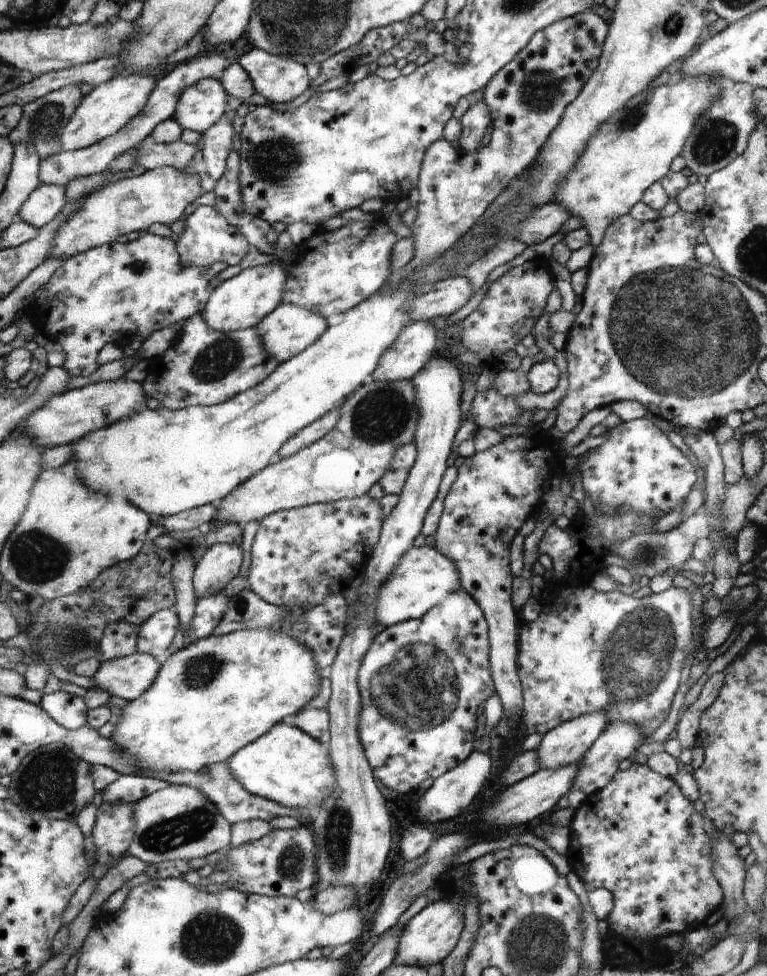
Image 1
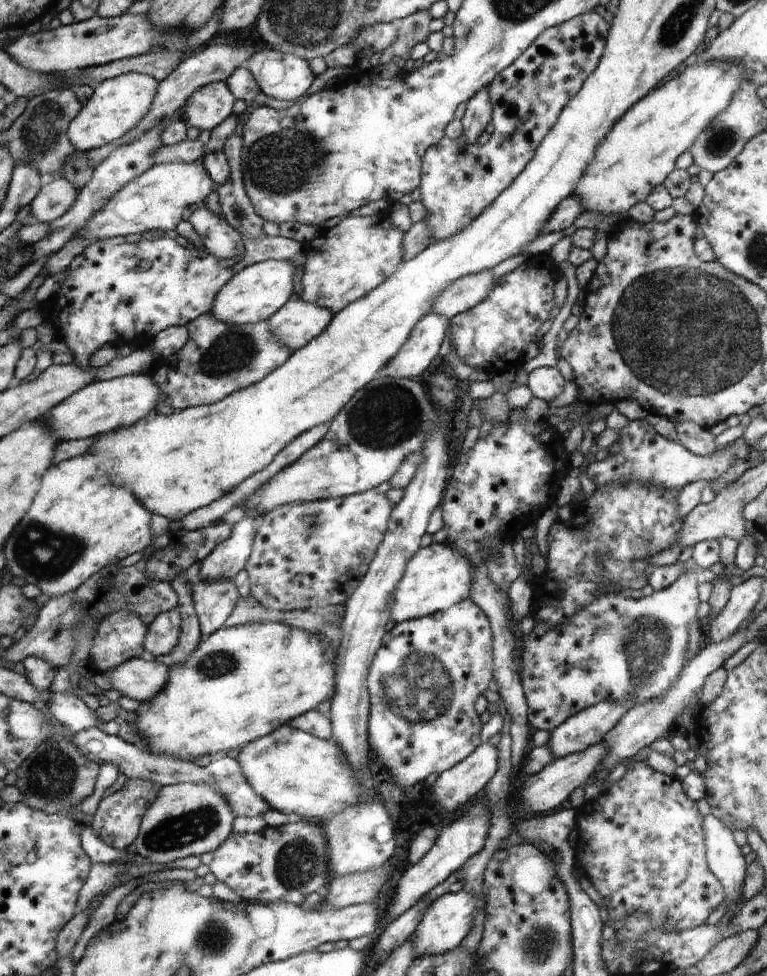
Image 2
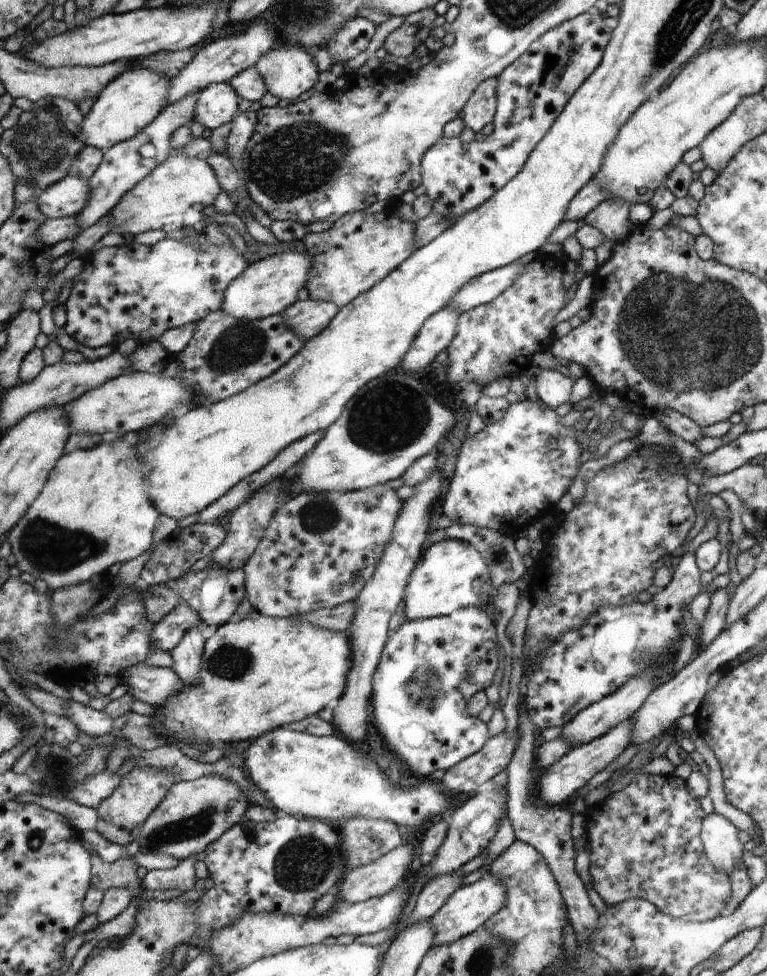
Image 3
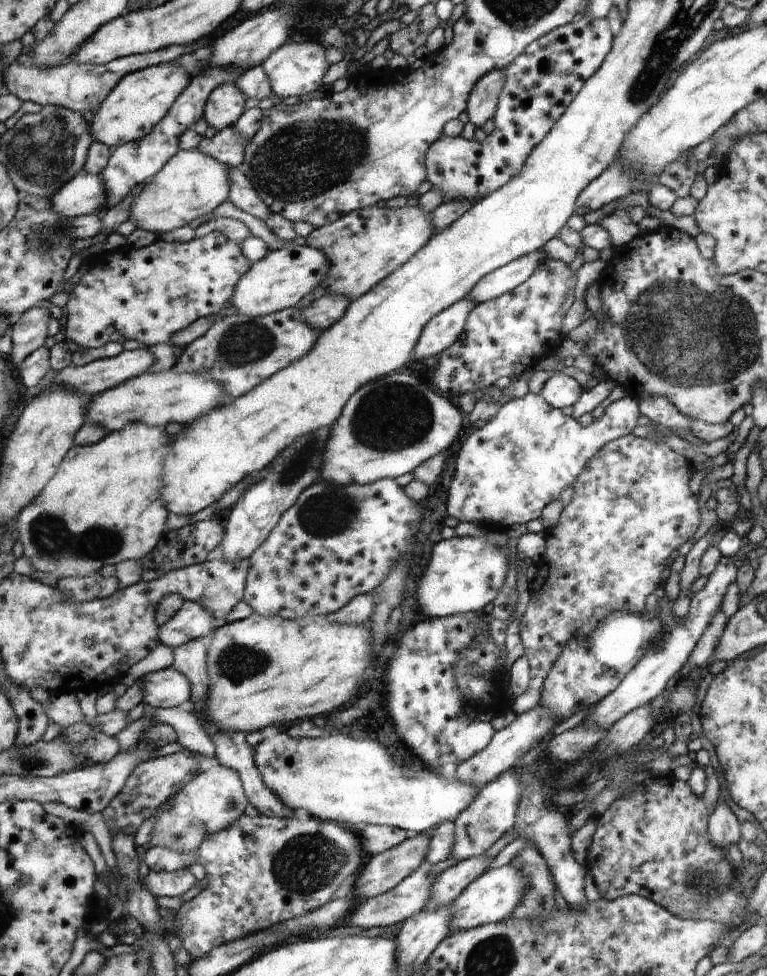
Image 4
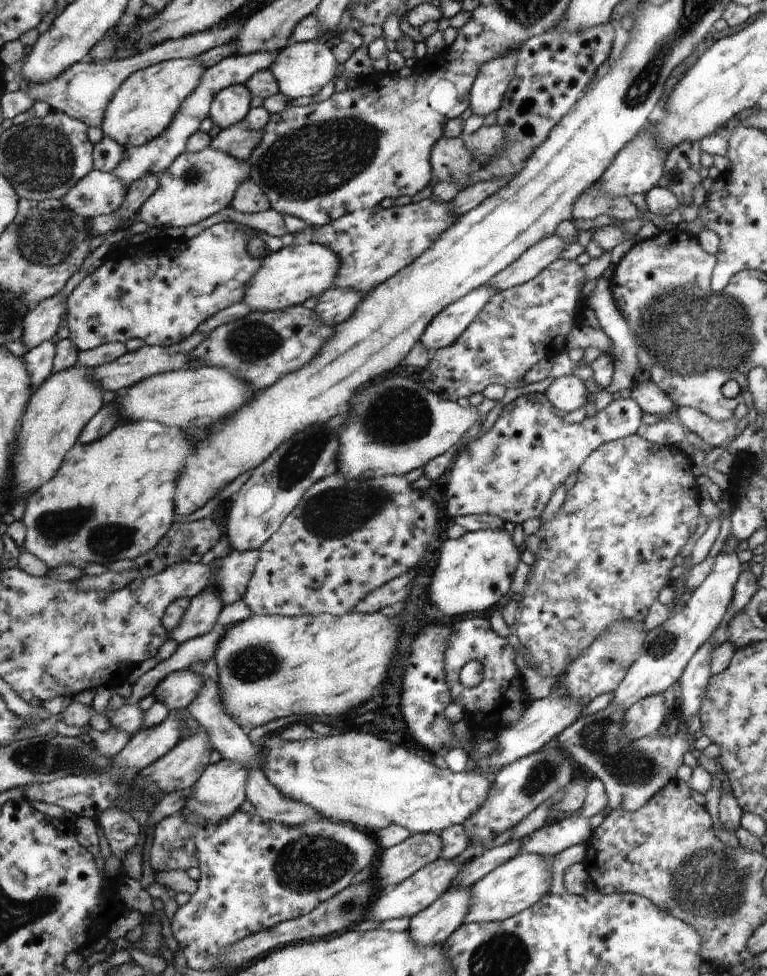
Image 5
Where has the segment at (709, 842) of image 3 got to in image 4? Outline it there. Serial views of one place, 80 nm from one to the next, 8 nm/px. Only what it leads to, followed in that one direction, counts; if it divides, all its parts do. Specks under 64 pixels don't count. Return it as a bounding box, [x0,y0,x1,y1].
[707,804,742,852]

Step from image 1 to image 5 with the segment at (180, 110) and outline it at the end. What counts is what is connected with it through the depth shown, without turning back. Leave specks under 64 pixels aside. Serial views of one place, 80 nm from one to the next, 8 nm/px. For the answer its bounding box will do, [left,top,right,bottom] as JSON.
[208,84,252,129]

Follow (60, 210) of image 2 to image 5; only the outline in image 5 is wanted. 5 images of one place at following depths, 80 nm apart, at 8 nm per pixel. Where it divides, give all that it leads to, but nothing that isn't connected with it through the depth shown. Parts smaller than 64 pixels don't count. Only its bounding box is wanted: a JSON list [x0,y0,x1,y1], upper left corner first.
[61,170,126,220]

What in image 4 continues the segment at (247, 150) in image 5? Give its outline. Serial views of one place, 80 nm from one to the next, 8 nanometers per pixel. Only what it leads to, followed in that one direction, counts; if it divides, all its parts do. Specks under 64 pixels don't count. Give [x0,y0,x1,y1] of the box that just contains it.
[195,127,247,167]

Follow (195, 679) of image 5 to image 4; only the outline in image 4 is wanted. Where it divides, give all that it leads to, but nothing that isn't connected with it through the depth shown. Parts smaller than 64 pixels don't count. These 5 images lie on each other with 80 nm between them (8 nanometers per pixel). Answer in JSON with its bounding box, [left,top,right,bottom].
[139,666,191,708]

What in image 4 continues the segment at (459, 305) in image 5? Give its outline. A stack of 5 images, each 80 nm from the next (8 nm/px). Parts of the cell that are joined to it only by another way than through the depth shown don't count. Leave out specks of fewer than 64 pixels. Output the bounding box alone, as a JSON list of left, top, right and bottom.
[413,298,476,361]

